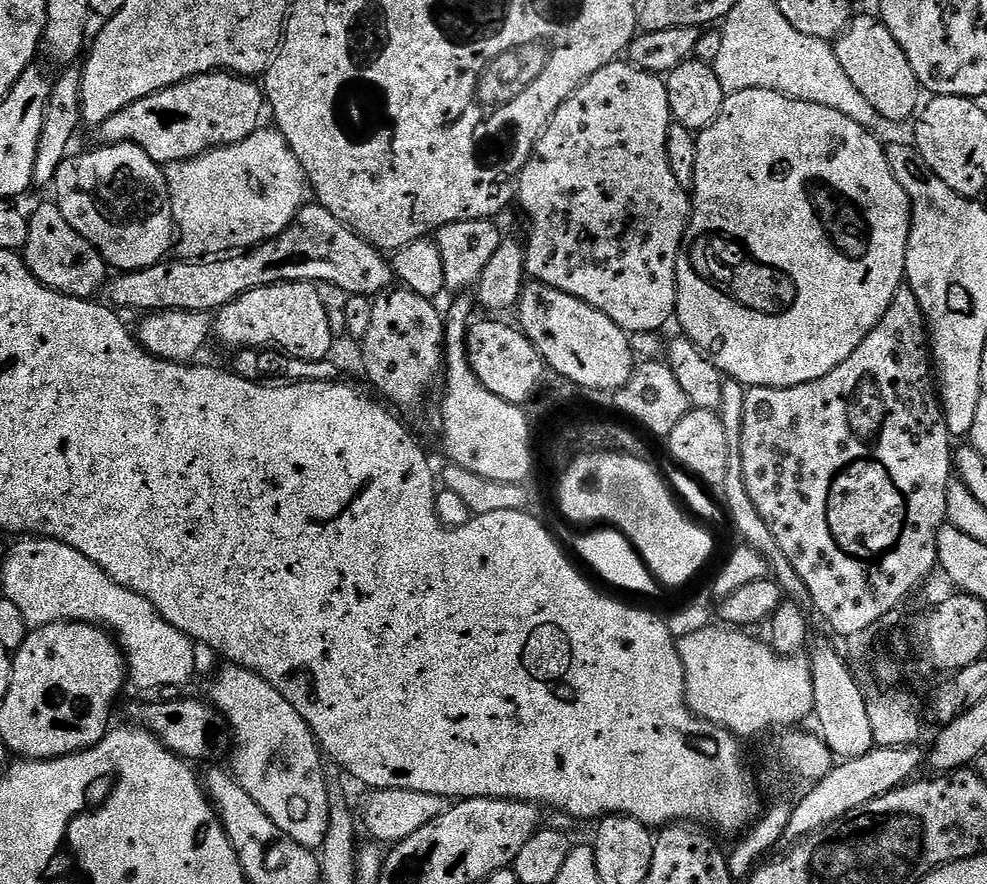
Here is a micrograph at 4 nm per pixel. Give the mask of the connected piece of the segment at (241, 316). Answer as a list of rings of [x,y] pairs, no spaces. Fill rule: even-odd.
[[[311,282],[268,284],[265,288],[255,288],[237,296],[225,308],[215,313],[214,336],[222,343],[229,344],[232,350],[240,350],[245,346],[252,350],[279,350],[303,360],[325,359],[329,355],[328,351],[331,350],[332,339],[334,339],[332,324],[326,318],[326,310],[318,299],[316,285]]]

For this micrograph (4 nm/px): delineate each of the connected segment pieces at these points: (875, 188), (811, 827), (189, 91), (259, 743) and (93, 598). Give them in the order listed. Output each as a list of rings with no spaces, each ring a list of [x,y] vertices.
[[[742,90],[725,95],[724,105],[718,118],[697,135],[698,160],[694,162],[694,182],[690,189],[690,219],[684,230],[684,240],[680,243],[680,253],[676,263],[676,314],[674,320],[675,323],[680,323],[679,331],[687,336],[690,342],[694,342],[694,346],[701,348],[727,379],[736,380],[748,388],[789,388],[790,386],[802,386],[806,382],[814,382],[818,378],[826,378],[826,374],[830,374],[830,370],[834,370],[834,366],[842,366],[842,362],[846,362],[846,358],[850,358],[850,354],[854,354],[854,350],[858,350],[858,346],[862,346],[866,334],[870,334],[870,330],[874,330],[874,326],[878,326],[878,322],[886,314],[894,294],[905,283],[904,267],[906,266],[906,250],[908,249],[908,231],[912,225],[912,207],[908,201],[906,190],[902,190],[902,186],[898,186],[898,182],[890,170],[885,145],[883,143],[880,145],[872,135],[873,133],[869,129],[854,122],[854,118],[846,118],[846,114],[838,114],[838,110],[830,110],[830,106],[802,102],[778,94],[774,90]]]
[[[873,746],[862,758],[850,758],[833,763],[830,774],[826,778],[815,781],[812,788],[797,804],[791,805],[792,813],[788,819],[786,830],[782,834],[780,844],[791,846],[821,832],[828,824],[838,818],[850,814],[858,806],[866,806],[866,802],[874,802],[874,798],[882,798],[882,794],[890,794],[895,788],[901,788],[917,775],[916,772],[926,760],[925,749],[920,746],[902,748],[880,748]]]
[[[208,72],[118,110],[118,114],[106,118],[106,122],[99,125],[98,132],[104,144],[137,144],[150,154],[150,158],[154,158],[156,164],[167,166],[250,138],[250,134],[261,127],[261,109],[265,102],[264,89],[255,79],[234,76],[231,72]]]
[[[225,663],[224,669],[212,680],[212,697],[210,703],[224,717],[231,739],[234,741],[234,751],[231,753],[231,771],[236,781],[266,810],[276,826],[299,845],[318,850],[325,841],[326,830],[329,828],[329,810],[332,796],[328,794],[326,776],[324,774],[324,758],[319,741],[304,721],[302,714],[282,698],[266,678],[256,676],[250,670],[240,668],[237,664]]]
[[[20,538],[8,552],[4,560],[4,592],[3,595],[14,606],[18,606],[22,618],[26,618],[29,629],[41,628],[47,624],[79,622],[82,624],[98,624],[107,628],[116,637],[128,665],[131,683],[140,688],[157,690],[164,686],[187,685],[187,680],[196,672],[197,645],[182,630],[174,630],[158,610],[146,598],[134,594],[126,586],[114,582],[97,564],[90,562],[86,554],[78,554],[74,546],[66,546],[57,540],[47,538]]]

